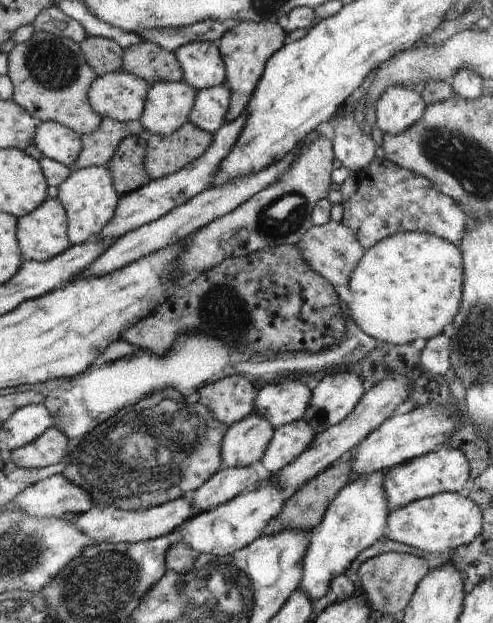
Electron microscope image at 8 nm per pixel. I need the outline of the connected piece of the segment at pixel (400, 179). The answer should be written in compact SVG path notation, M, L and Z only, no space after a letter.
M378 153L367 168L357 172L356 180L356 192L341 202L343 218L340 222L355 233L365 251L385 237L407 231L429 233L460 246L469 222L459 206L425 176L409 172Z

